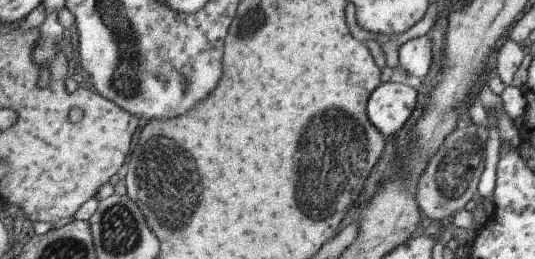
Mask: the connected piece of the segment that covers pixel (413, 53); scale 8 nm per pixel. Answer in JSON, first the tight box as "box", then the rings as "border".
{"box":[395,34,430,80],"border":[[[425,34],[407,39],[397,49],[399,66],[395,67],[404,77],[417,76],[420,80],[425,76],[430,60],[429,38]]]}

